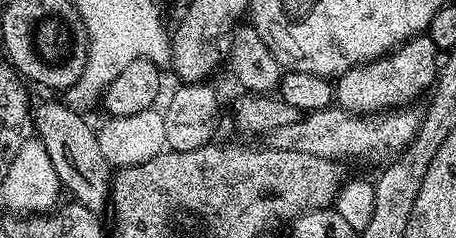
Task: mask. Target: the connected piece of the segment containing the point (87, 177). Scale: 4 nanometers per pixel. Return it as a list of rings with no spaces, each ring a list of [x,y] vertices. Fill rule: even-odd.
[[[41,102],[31,114],[31,126],[40,138],[62,187],[73,193],[72,197],[98,216],[106,213],[110,205],[111,167],[109,161],[99,152],[97,130],[84,122],[82,115],[72,105],[61,102]],[[37,129],[37,130],[36,130]]]

